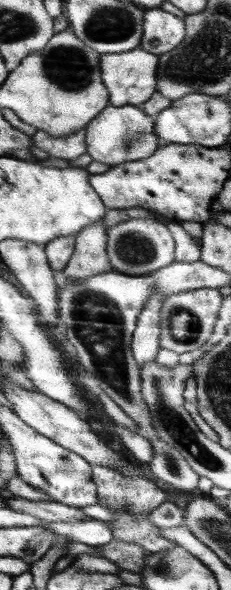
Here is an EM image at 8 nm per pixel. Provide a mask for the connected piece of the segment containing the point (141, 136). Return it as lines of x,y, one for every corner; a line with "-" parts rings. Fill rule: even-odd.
134,105
111,106
103,110
85,128
87,133
87,154
94,161
113,167
124,162
144,159
152,155
164,143
155,133
155,118

